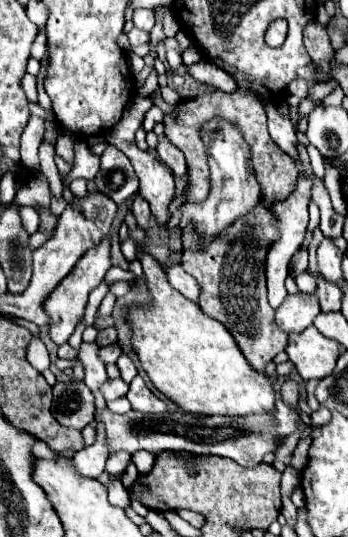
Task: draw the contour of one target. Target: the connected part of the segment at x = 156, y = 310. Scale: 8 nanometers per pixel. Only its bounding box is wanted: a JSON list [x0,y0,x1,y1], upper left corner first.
[129,252,277,416]

